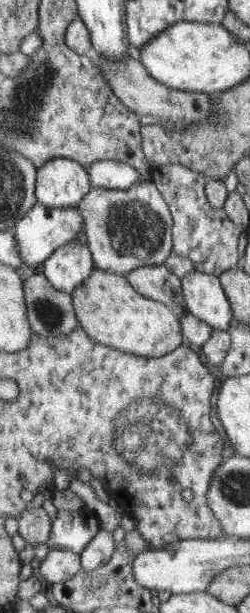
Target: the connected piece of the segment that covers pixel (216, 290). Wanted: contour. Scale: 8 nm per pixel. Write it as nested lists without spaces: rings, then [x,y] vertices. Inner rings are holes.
[[[200,272],[182,278],[187,313],[206,321],[215,330],[228,330],[234,321],[234,308],[221,283],[220,276]]]

